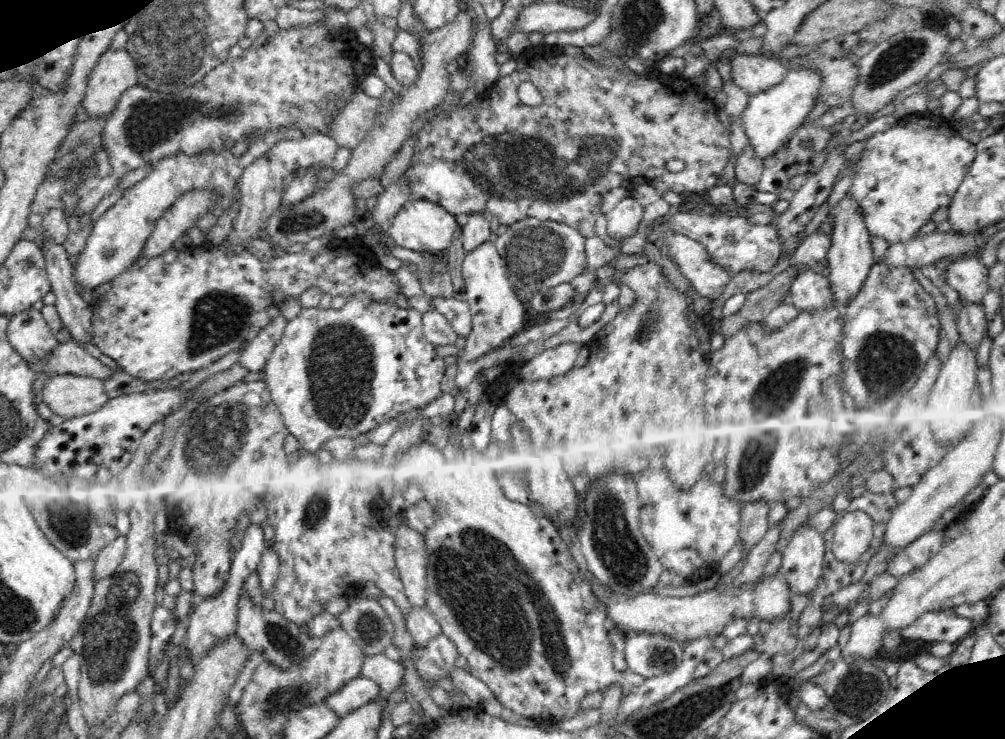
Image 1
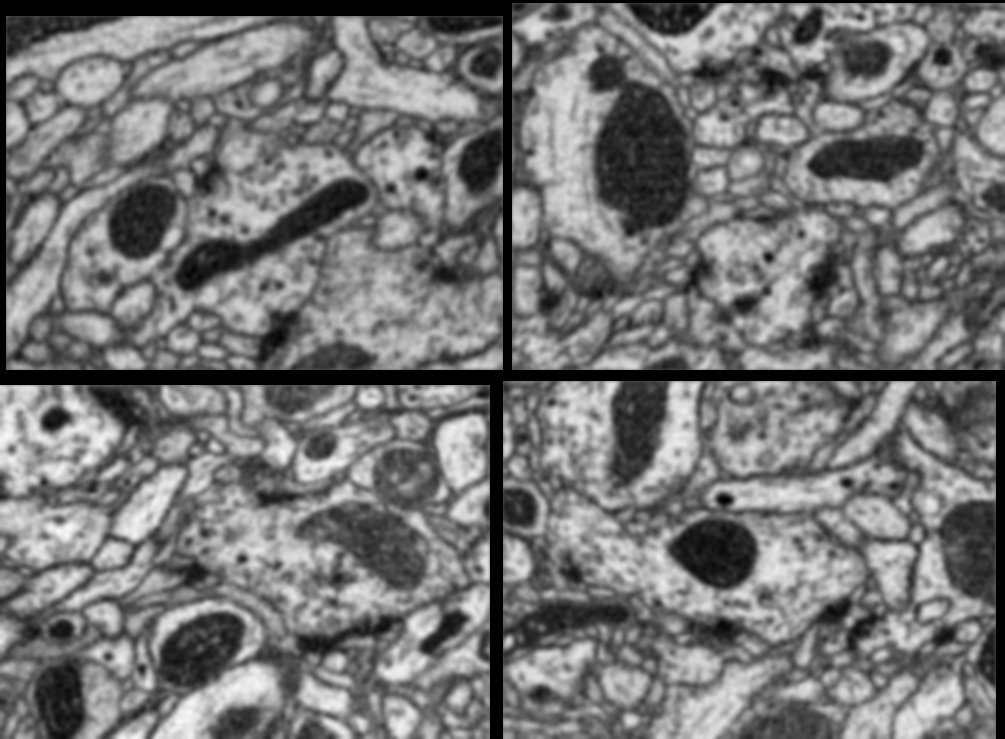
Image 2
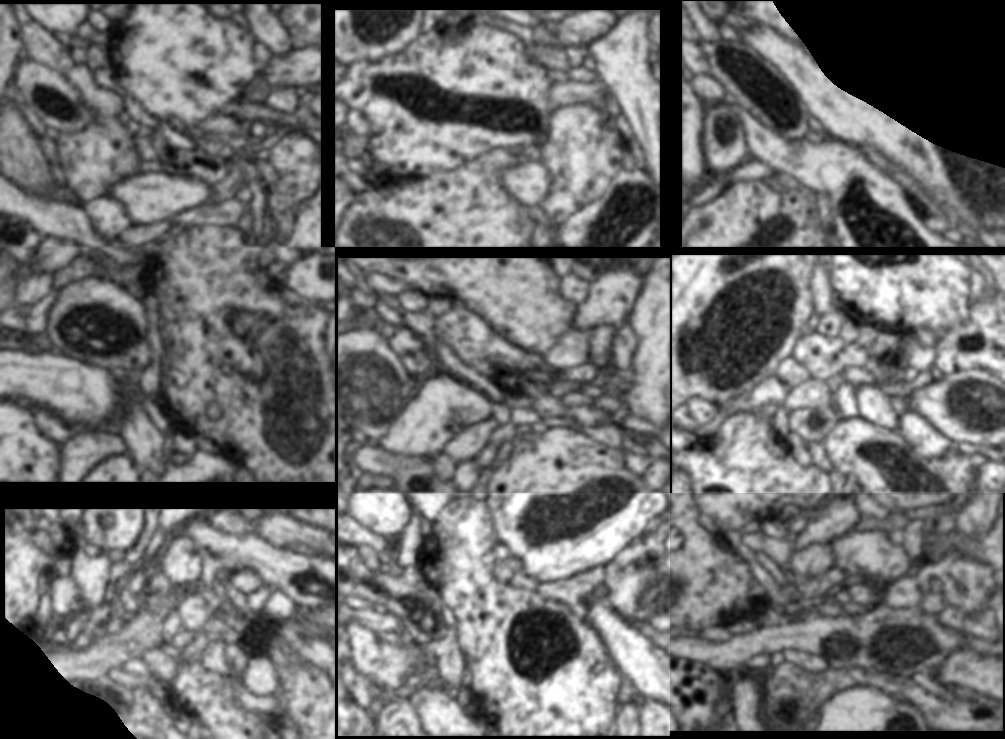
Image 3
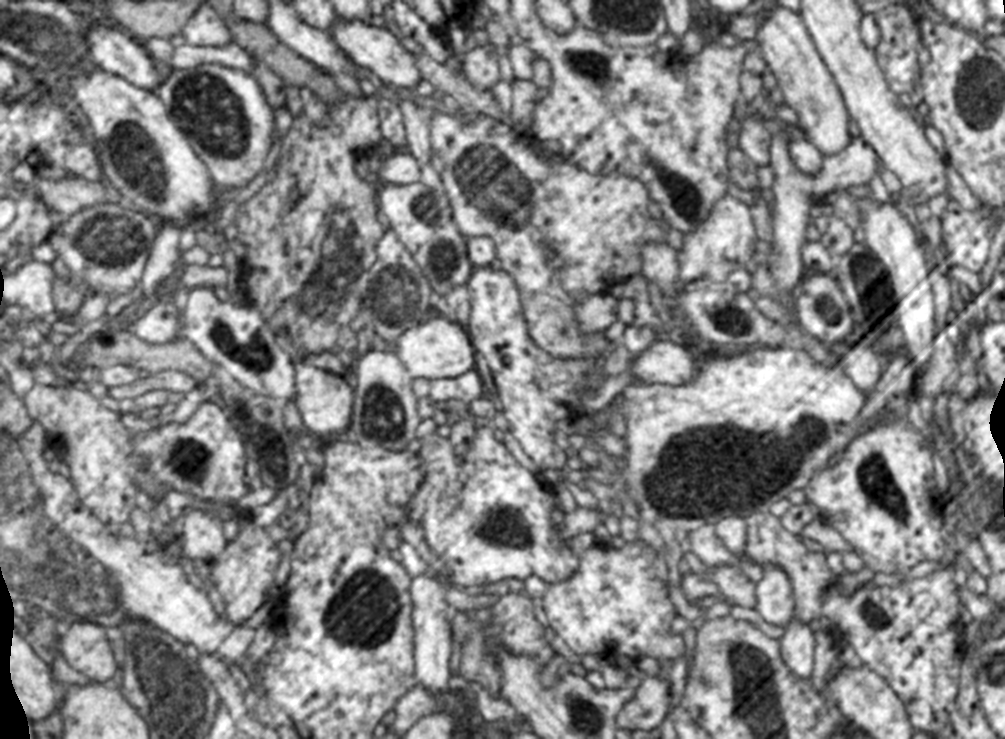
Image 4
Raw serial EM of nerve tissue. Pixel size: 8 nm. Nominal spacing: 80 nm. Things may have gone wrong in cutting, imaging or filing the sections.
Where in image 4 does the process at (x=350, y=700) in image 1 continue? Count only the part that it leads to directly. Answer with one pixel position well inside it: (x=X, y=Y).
(x=774, y=595)

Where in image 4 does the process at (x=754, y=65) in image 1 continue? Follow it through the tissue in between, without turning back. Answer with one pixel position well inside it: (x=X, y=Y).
(x=315, y=10)

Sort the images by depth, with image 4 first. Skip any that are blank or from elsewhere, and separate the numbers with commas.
4, 2, 3, 1

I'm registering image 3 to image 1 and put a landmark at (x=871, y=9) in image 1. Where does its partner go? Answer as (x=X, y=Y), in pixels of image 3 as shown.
(x=18, y=146)

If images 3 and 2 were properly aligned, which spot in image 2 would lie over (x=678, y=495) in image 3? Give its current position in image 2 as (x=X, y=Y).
(x=732, y=346)

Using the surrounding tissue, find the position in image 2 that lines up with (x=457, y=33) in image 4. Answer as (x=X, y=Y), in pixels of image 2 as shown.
(x=142, y=409)

